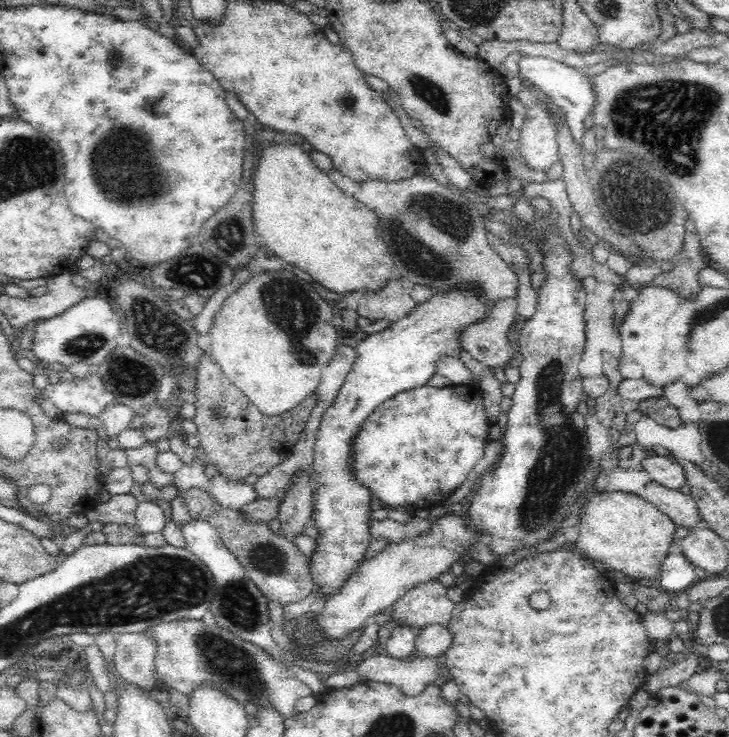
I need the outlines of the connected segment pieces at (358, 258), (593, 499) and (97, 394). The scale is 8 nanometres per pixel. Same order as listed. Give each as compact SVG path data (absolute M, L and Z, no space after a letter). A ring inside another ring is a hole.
M290 143L273 144L264 148L256 174L254 174L253 219L261 247L272 256L281 258L307 272L312 280L336 294L348 292L380 291L388 280L396 279L409 287L409 283L396 270L385 240L377 224L377 215L354 197L346 196L339 187L319 169L311 157Z
M622 491L593 492L590 496L584 498L582 504L584 504L584 506L581 506L581 508L584 508L584 512L580 516L579 539L576 542L577 551L588 555L593 562L598 560L604 562L607 570L611 573L618 571L626 574L626 576L631 576L632 581L659 576L662 563L669 554L668 548L673 544L672 535L676 528L670 517L660 512L654 505L644 501L640 496Z
M96 372L90 380L79 380L72 384L64 380L60 384L48 384L44 396L48 397L62 414L74 412L100 418L102 408L115 402L115 397L107 392L107 388Z

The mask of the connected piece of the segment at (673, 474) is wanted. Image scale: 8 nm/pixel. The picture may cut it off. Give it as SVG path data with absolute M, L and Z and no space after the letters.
M648 455L640 462L644 471L654 481L671 490L681 490L686 487L684 469L670 456Z

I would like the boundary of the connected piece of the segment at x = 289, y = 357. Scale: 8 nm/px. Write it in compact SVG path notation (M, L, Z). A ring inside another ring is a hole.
M280 269L255 273L224 300L213 318L210 352L224 375L265 416L280 416L316 393L324 369L336 353L339 330L332 325L332 307L309 282Z

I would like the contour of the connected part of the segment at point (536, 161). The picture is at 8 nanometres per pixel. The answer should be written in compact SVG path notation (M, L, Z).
M526 85L517 94L517 98L527 108L527 115L519 130L516 157L542 176L548 168L560 160L556 144L556 126L552 123L551 116L544 111L543 104L539 102L540 98L545 97L540 89Z

